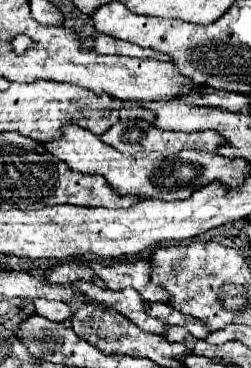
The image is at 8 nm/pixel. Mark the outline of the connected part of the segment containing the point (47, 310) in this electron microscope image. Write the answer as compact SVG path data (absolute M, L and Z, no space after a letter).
M38 298L34 300L36 304L36 314L52 320L52 322L64 322L68 318L72 318L72 310L66 302L54 302L54 300L44 300L44 298Z

